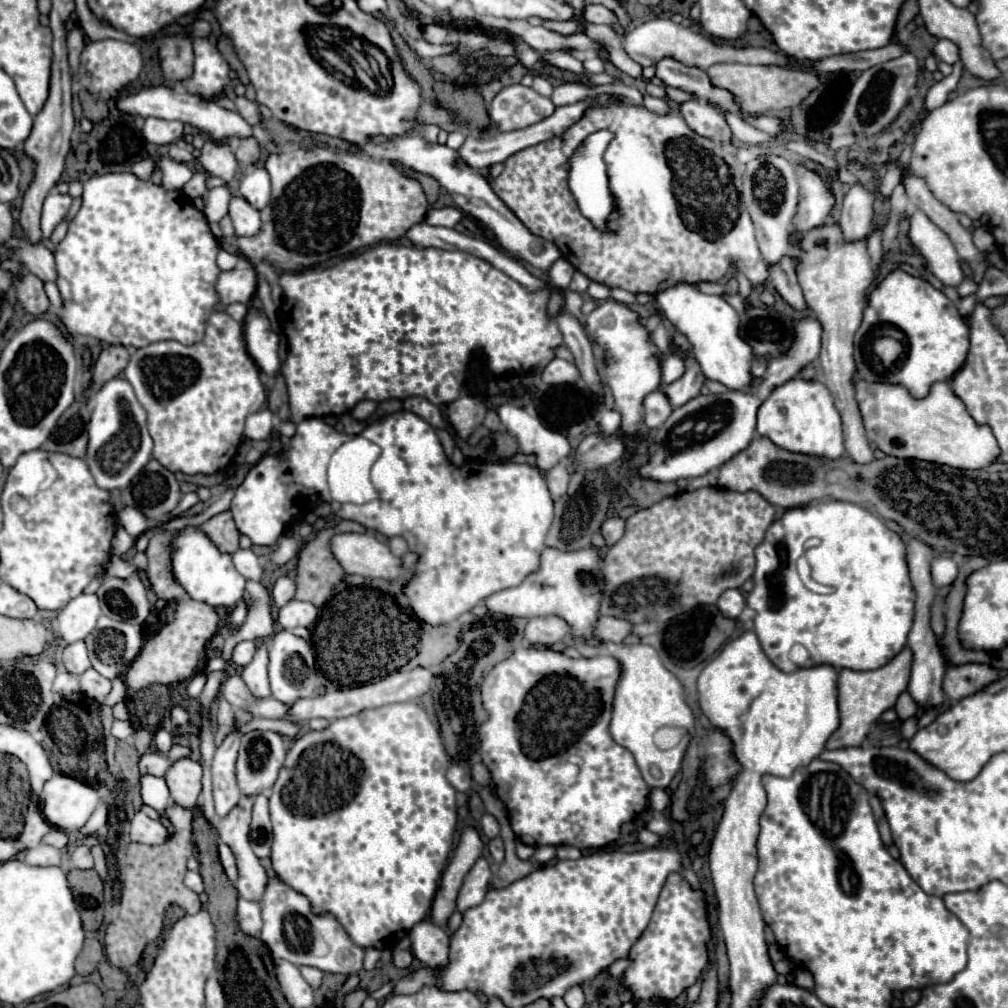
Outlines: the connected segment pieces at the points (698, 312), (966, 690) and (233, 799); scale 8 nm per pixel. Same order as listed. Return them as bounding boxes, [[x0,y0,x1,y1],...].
[[655,283,753,391],[943,663,999,701],[211,733,241,815]]

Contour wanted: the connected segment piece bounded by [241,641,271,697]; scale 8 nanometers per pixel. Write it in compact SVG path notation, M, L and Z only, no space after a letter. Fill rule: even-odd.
M263 641L257 645L257 653L253 655L253 661L249 665L245 665L245 669L241 673L243 681L247 683L251 693L257 697L269 697L271 695L269 679L267 679L267 663L269 663L267 643Z

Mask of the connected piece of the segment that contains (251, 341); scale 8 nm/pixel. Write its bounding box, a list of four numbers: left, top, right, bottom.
[245,311,279,375]

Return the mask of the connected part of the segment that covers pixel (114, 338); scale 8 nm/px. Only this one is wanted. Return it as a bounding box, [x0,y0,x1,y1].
[55,173,219,347]

